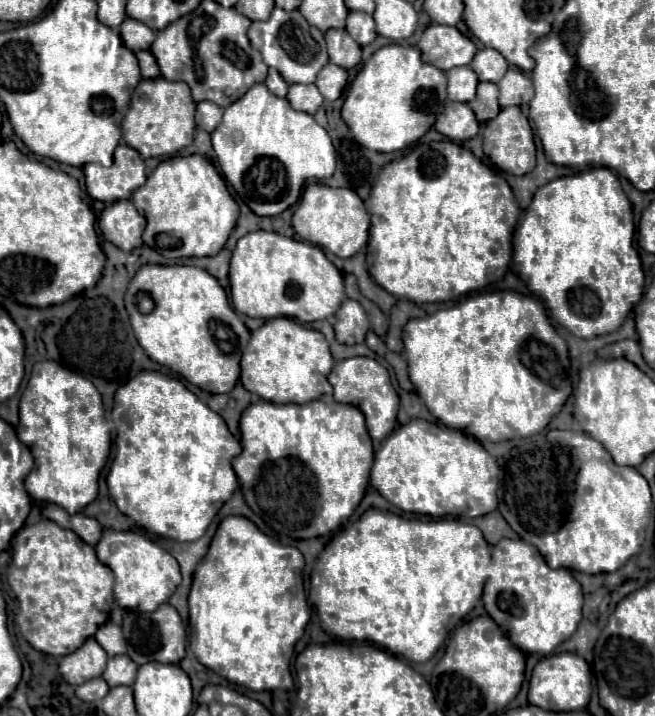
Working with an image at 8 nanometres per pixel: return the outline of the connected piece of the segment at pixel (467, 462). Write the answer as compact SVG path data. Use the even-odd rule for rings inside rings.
M413 419L401 425L395 435L391 433L377 455L373 450L373 461L374 456L371 487L403 511L431 517L479 517L497 509L500 467L471 435Z

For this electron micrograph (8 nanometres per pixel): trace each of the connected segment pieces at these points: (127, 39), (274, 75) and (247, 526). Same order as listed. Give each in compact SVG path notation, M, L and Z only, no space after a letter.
M125 19L121 25L121 41L123 45L127 45L127 49L137 53L151 47L151 43L155 41L155 31L143 25L141 21Z
M269 69L269 75L267 75L265 85L277 97L285 97L287 95L287 89L289 89L289 85L283 81L283 77L275 69Z
M227 517L227 519L223 519L221 525L218 526L213 541L211 541L211 547L209 547L209 551L207 551L205 561L203 561L201 565L197 565L197 569L195 569L193 587L191 587L191 593L189 593L191 649L193 649L195 657L197 657L207 669L215 671L217 675L225 677L227 681L237 683L237 685L243 685L243 687L253 689L253 691L273 691L273 689L289 691L289 689L293 689L293 677L291 677L291 667L289 667L289 663L291 663L291 657L293 657L293 651L295 651L295 643L297 643L299 637L303 635L305 625L307 625L307 621L309 621L307 597L305 597L303 579L301 579L301 571L299 571L299 569L303 569L303 565L305 565L303 555L301 555L295 547L277 545L277 543L271 541L267 535L263 535L249 519L245 519L245 517Z

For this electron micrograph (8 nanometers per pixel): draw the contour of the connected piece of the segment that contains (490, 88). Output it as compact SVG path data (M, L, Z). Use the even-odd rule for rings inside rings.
M479 83L477 87L477 97L471 101L471 107L475 109L475 115L481 123L495 119L497 113L501 111L497 103L497 85L495 83Z

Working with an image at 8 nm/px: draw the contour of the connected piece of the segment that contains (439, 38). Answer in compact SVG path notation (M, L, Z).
M429 25L417 45L423 53L423 61L441 71L469 65L477 53L477 47L469 37L465 37L459 29L445 25Z

